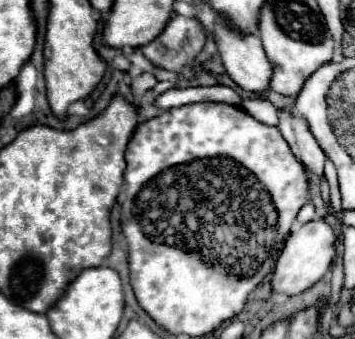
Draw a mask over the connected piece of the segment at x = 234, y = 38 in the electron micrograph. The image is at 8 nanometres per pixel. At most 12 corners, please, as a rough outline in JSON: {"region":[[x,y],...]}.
{"region":[[216,18],[216,44],[230,78],[250,94],[270,88],[260,38]]}

